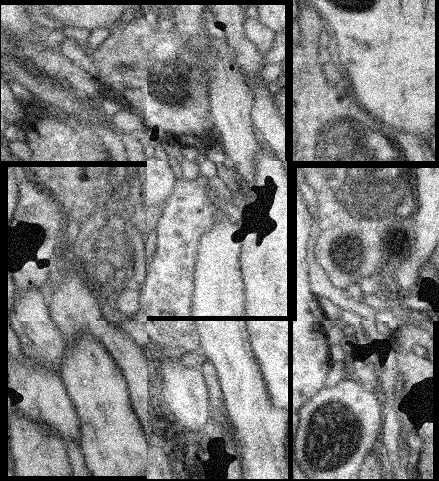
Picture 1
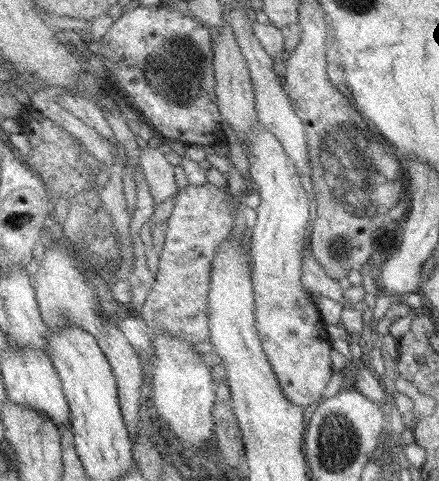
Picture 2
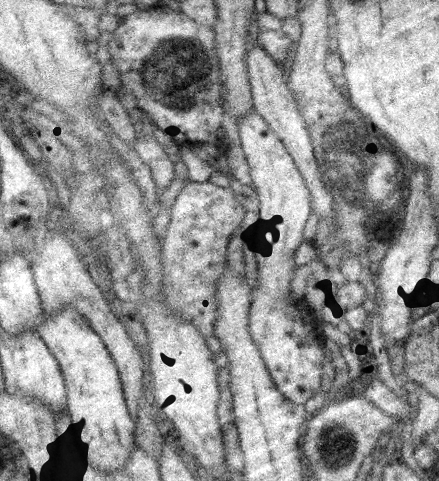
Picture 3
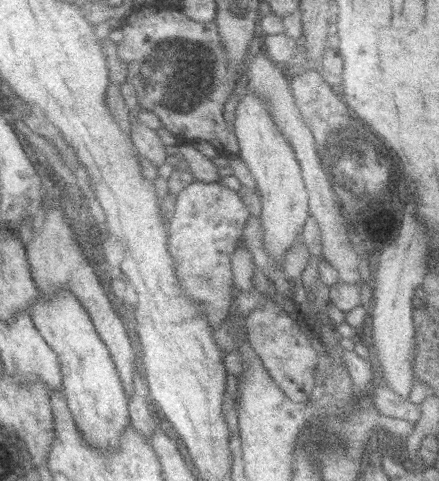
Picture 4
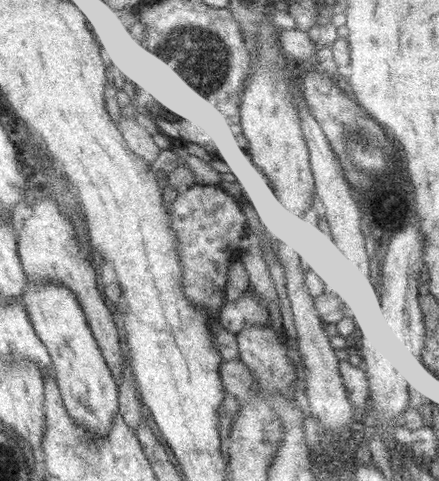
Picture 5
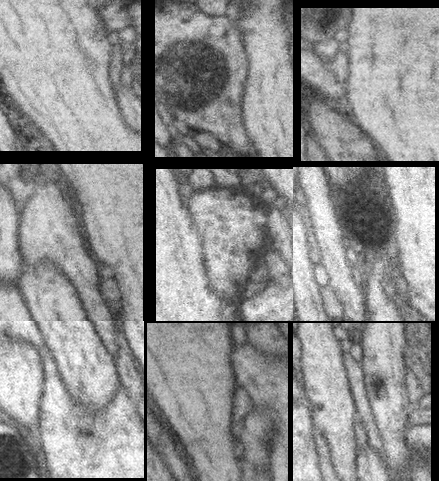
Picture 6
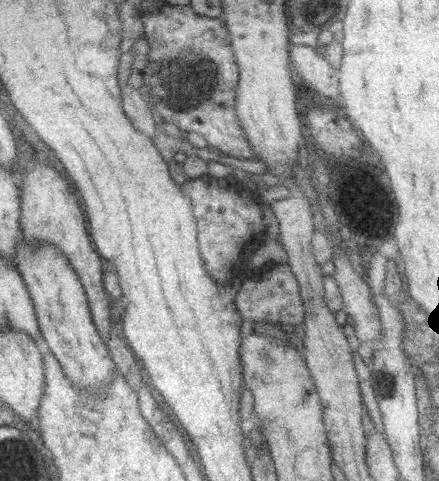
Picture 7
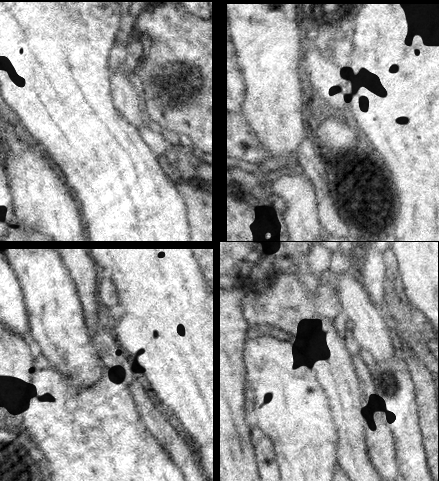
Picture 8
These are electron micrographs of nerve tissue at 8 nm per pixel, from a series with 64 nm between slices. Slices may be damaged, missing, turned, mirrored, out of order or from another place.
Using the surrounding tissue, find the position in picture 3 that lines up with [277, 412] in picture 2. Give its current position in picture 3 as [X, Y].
[270, 413]

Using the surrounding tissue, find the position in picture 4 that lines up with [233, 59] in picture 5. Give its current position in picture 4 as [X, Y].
[223, 70]

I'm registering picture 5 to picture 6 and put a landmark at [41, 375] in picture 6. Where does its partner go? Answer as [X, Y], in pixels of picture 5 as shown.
[41, 381]

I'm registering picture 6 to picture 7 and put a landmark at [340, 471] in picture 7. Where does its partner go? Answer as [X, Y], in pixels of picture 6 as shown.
[332, 473]

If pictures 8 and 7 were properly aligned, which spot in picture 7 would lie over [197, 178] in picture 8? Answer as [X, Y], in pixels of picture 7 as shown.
[206, 173]

